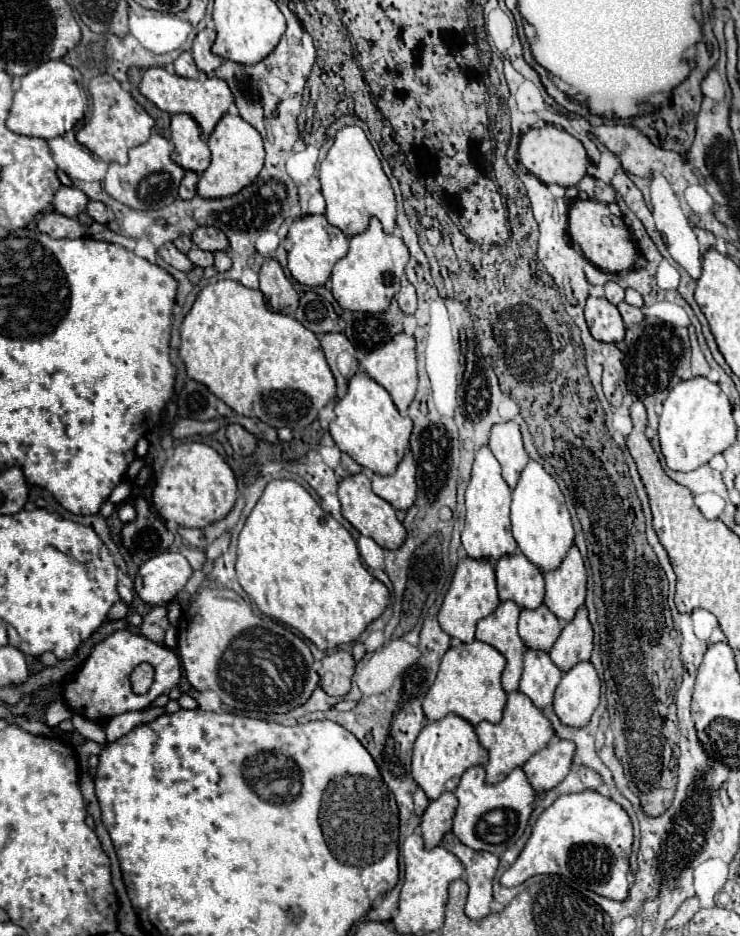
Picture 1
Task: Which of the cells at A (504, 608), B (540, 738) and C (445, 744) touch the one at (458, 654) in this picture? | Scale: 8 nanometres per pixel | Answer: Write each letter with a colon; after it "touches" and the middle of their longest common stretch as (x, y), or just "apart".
A: touches (504, 658)
B: touches (502, 714)
C: touches (454, 714)

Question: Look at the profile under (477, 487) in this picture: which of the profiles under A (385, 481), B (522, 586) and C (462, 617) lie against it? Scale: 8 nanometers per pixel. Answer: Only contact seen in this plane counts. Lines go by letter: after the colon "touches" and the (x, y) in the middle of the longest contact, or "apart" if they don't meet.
A: apart
B: touches (505, 554)
C: touches (481, 558)

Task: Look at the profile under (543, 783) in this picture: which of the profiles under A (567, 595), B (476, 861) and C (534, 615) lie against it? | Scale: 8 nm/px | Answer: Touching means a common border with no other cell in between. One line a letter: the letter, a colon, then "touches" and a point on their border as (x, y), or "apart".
A: apart
B: apart
C: apart

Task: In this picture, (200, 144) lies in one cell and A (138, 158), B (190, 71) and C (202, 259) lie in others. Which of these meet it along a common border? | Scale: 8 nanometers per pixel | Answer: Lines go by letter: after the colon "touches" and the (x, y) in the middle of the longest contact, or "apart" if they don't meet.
A: touches (171, 154)
B: apart
C: apart

